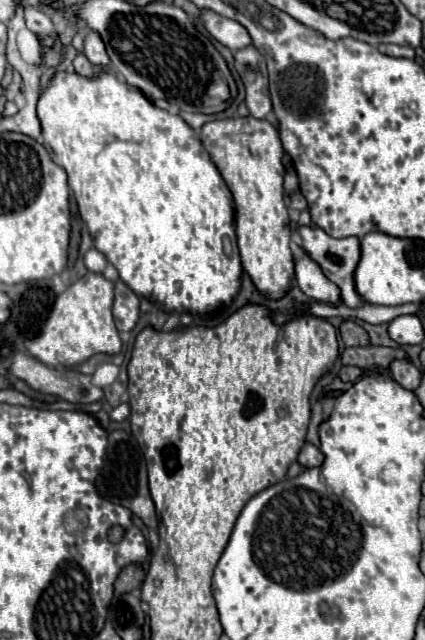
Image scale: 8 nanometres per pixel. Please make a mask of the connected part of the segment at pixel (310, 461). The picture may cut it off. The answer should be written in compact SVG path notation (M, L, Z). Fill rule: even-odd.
M306 443L306 445L302 447L300 455L298 455L298 463L304 465L306 469L310 469L310 467L320 467L320 465L324 463L324 455L322 455L322 451L320 451L318 447Z

